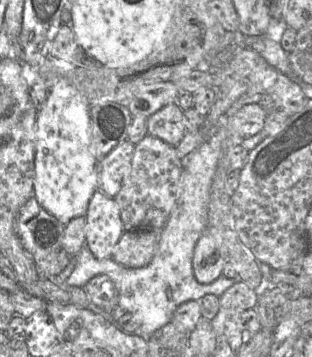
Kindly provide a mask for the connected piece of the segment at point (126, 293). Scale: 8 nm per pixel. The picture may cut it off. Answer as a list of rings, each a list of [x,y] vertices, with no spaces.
[[[226,128],[218,130],[193,152],[181,158],[183,173],[180,194],[165,226],[158,231],[159,242],[152,260],[144,267],[127,268],[112,258],[97,259],[87,246],[83,246],[75,258],[75,267],[67,278],[65,287],[81,287],[98,275],[109,276],[117,291],[117,310],[128,313],[124,328],[127,334],[138,334],[144,338],[168,324],[176,308],[189,300],[199,300],[207,294],[220,297],[235,282],[235,279],[220,276],[208,284],[199,283],[193,273],[192,257],[196,242],[207,230],[210,188],[217,167],[220,147],[226,138]]]

